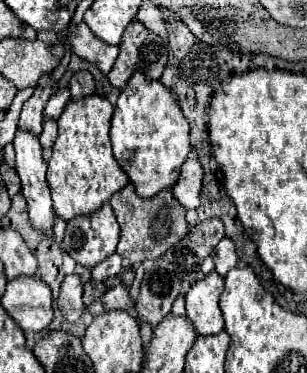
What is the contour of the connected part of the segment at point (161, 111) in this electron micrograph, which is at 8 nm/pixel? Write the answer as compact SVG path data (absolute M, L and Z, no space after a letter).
M134 73L118 97L110 127L110 139L114 159L130 177L140 197L150 199L162 189L168 189L176 183L180 167L190 153L188 131L188 121L172 91L160 81L146 79L144 73Z

